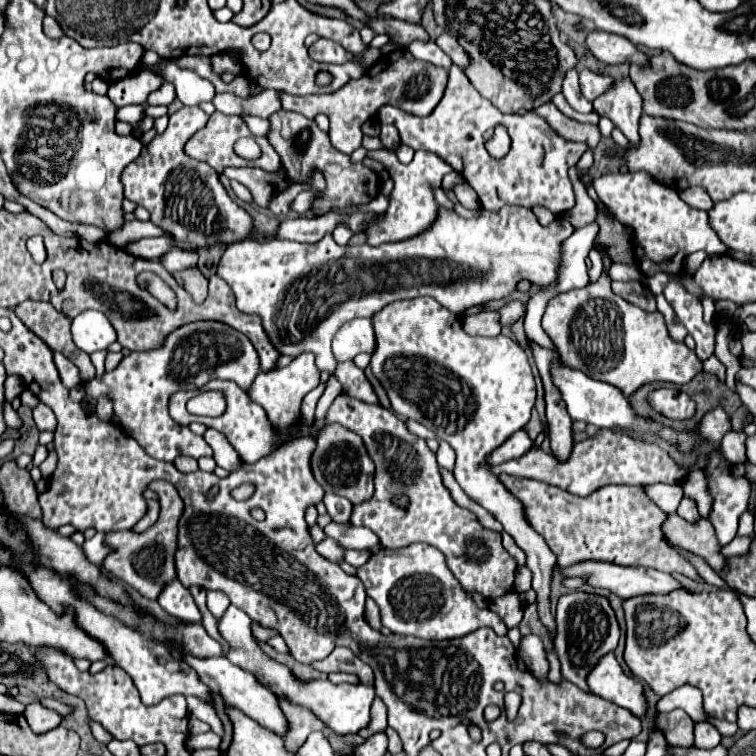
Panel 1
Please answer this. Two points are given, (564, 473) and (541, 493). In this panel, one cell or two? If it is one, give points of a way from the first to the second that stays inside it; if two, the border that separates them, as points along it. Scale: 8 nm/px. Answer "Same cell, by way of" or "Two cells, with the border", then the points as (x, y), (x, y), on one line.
Two cells, with the border (507, 474), (541, 480), (543, 483), (563, 488), (568, 492), (573, 492), (575, 495), (583, 497), (589, 496), (592, 492), (602, 487)

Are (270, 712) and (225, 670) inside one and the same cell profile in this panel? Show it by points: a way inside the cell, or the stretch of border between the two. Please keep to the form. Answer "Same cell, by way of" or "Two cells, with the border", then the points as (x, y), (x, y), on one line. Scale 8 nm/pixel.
Same cell, by way of (246, 686)

